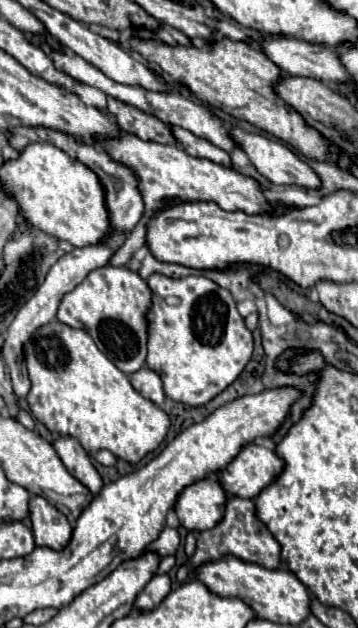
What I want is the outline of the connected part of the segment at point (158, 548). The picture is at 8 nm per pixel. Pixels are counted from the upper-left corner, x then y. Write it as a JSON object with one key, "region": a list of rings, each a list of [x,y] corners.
{"region":[[[166,526],[166,528],[160,532],[158,540],[154,540],[154,542],[146,548],[146,552],[154,552],[154,554],[158,554],[158,556],[174,556],[178,544],[180,544],[178,530]]]}

